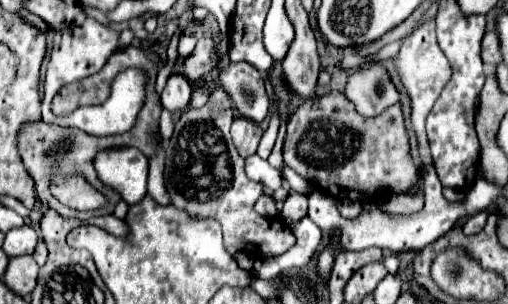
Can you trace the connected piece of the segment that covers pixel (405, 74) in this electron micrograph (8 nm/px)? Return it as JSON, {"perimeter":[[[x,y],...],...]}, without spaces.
{"perimeter":[[[430,18],[428,22],[424,22],[418,28],[414,28],[414,32],[402,40],[400,50],[394,56],[396,70],[400,74],[400,80],[402,80],[404,88],[406,88],[406,94],[410,98],[410,124],[412,124],[412,130],[416,132],[418,154],[420,154],[422,164],[432,164],[432,156],[430,156],[430,150],[428,150],[424,122],[426,122],[426,116],[430,114],[430,110],[432,110],[438,94],[442,92],[444,84],[450,80],[450,74],[452,74],[452,68],[450,68],[448,58],[438,48],[436,34],[434,34],[434,24],[436,24],[436,20]]]}

